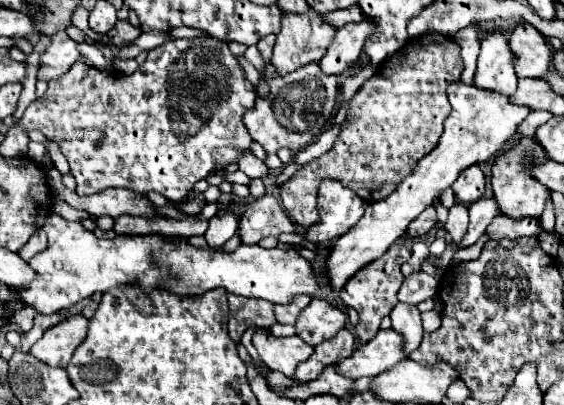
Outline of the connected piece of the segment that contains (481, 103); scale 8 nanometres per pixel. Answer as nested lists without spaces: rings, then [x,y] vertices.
[[[453,81],[449,85],[447,97],[453,109],[445,119],[445,131],[439,145],[427,157],[423,157],[423,161],[419,161],[415,173],[405,177],[389,197],[369,203],[359,225],[355,225],[355,229],[333,243],[331,255],[327,259],[327,273],[335,289],[341,289],[351,275],[355,275],[369,261],[381,257],[399,237],[403,237],[409,223],[427,207],[431,207],[433,201],[439,199],[441,193],[455,183],[463,169],[473,163],[483,163],[497,151],[501,151],[531,111],[525,105],[511,103],[509,95],[505,93],[467,87],[461,81]]]

